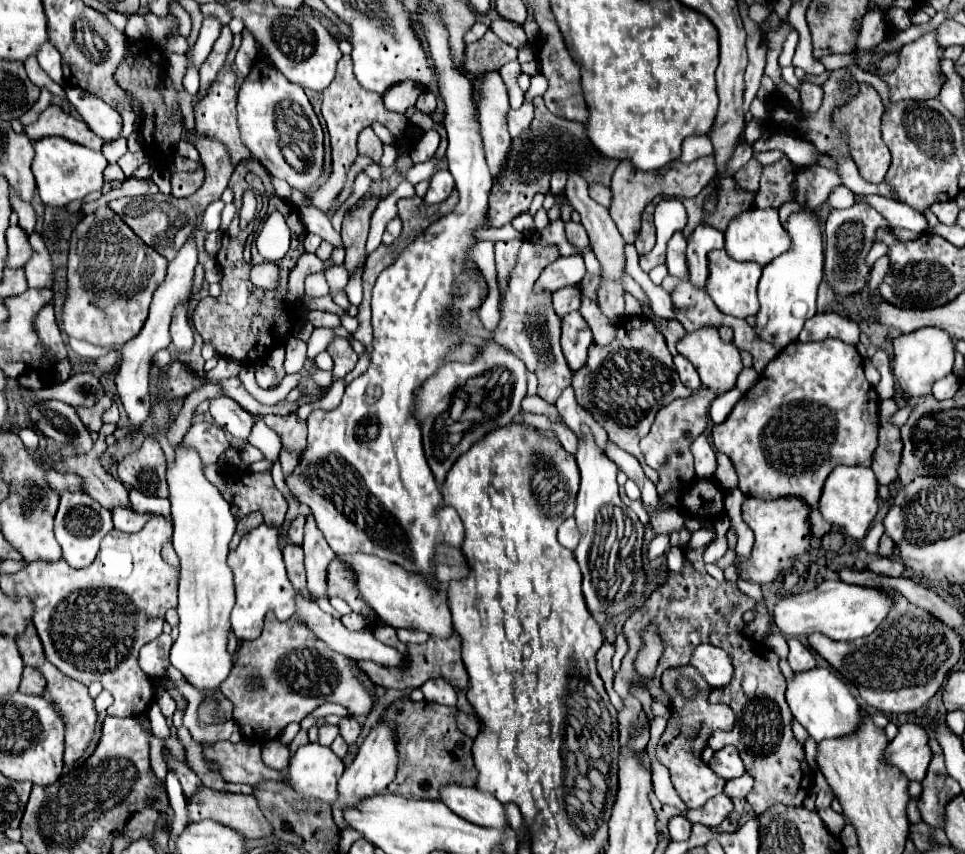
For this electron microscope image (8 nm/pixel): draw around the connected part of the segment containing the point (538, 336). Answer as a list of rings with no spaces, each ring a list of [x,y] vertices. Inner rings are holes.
[[[528,240],[522,242],[518,262],[508,276],[508,286],[500,304],[500,324],[494,330],[494,340],[510,348],[524,360],[526,368],[538,376],[538,396],[548,404],[554,404],[572,382],[572,372],[560,348],[560,316],[552,308],[552,292],[534,292],[540,272],[556,258],[560,258],[560,252],[554,246],[542,246]]]

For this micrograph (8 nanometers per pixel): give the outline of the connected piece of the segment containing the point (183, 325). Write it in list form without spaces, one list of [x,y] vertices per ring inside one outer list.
[[[178,304],[174,308],[170,334],[172,334],[172,346],[178,352],[192,350],[192,346],[194,346],[194,332],[192,332],[192,328],[188,324],[188,304]]]

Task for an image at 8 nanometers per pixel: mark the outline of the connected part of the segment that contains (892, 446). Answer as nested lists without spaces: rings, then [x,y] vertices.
[[[894,400],[880,402],[880,430],[878,430],[878,448],[874,450],[872,470],[880,484],[892,484],[898,480],[898,464],[902,458],[902,440],[900,428],[890,422],[890,414],[898,412]]]

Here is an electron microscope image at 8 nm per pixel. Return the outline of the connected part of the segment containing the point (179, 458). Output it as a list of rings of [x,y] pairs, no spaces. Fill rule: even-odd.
[[[176,444],[174,452],[174,462],[166,464],[166,480],[170,490],[168,500],[172,504],[174,550],[180,558],[182,570],[178,590],[180,624],[178,638],[170,650],[170,662],[192,686],[206,690],[206,698],[198,708],[198,718],[204,724],[212,724],[216,712],[212,694],[232,670],[232,656],[226,650],[226,642],[230,632],[230,610],[234,606],[234,584],[226,556],[236,530],[236,518],[220,490],[204,476],[204,464],[198,452],[184,444]]]

